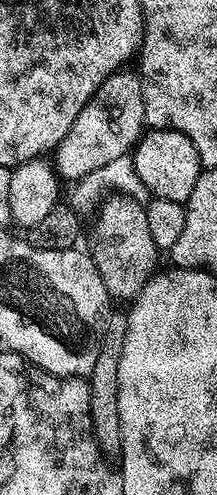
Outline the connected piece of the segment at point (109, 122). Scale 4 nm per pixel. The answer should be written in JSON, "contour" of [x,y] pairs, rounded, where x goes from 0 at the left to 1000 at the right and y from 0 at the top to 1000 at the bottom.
{"contour":[[[553,143],[502,152],[419,196],[419,206],[373,216],[373,232],[336,240],[336,257],[244,305],[244,325],[295,368],[369,366],[392,354],[521,329],[521,321],[599,311],[668,267],[668,200],[650,192],[636,145]]]}

